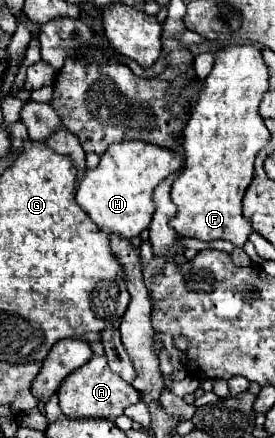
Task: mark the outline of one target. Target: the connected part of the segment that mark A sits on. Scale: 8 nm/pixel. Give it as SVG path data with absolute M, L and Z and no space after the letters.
M93 356L85 366L71 372L63 380L57 396L59 396L59 406L61 406L63 414L71 420L99 418L99 420L111 420L113 422L117 416L123 414L123 410L127 406L139 402L139 392L129 382L125 382L119 374L113 374L109 370L105 356Z

